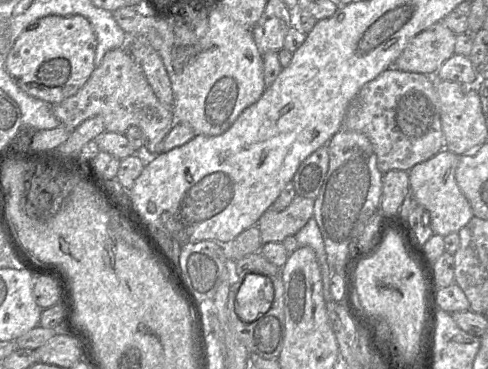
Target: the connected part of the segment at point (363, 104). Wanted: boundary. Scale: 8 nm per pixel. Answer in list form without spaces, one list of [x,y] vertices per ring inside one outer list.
[[[388,68],[367,82],[351,100],[341,130],[356,131],[368,137],[377,156],[377,167],[382,173],[390,170],[409,171],[445,148],[439,102],[434,76]]]

